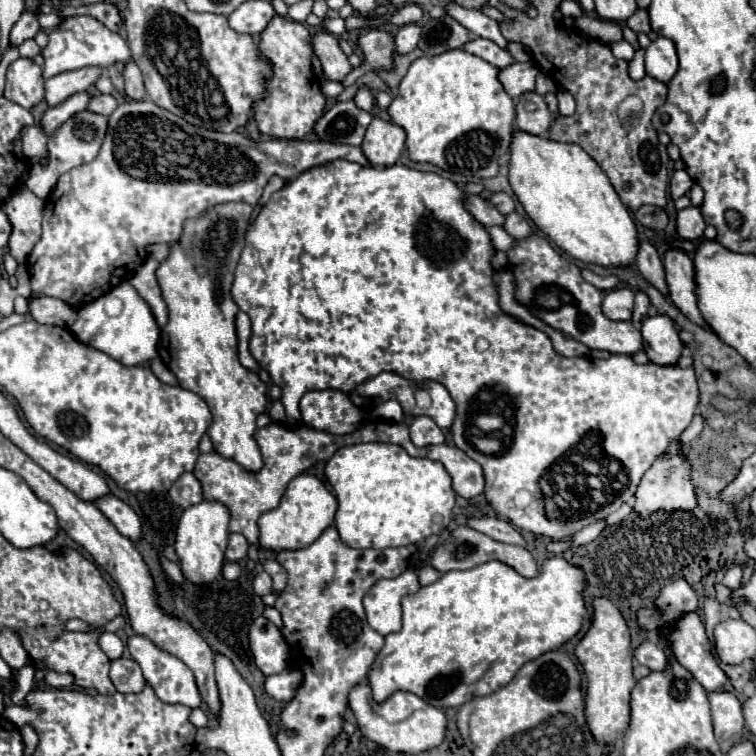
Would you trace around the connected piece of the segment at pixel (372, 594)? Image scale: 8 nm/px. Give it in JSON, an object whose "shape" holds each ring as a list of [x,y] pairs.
{"shape":[[[408,568],[398,578],[376,582],[364,596],[368,624],[382,636],[398,632],[402,628],[400,600],[406,594],[414,594],[418,588],[418,576],[412,568]]]}

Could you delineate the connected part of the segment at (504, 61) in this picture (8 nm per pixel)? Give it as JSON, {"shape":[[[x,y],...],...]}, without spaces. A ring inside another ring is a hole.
{"shape":[[[476,38],[476,40],[468,42],[468,44],[464,46],[464,50],[468,50],[470,54],[476,54],[476,56],[480,56],[480,58],[484,58],[486,62],[490,62],[490,64],[494,64],[494,66],[498,66],[498,68],[506,68],[506,66],[510,66],[510,64],[516,62],[504,48],[496,46],[496,44],[490,42],[490,40],[484,40],[484,38]]]}

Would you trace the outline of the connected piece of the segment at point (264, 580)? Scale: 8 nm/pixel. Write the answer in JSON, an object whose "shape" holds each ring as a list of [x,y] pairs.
{"shape":[[[260,572],[256,578],[254,578],[254,592],[258,596],[266,596],[272,592],[272,580],[266,572]]]}

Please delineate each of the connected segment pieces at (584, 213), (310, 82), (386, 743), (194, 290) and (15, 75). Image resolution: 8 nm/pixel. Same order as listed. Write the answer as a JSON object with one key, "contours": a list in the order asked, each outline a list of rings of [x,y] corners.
{"contours":[[[[514,132],[508,178],[526,214],[568,256],[604,268],[628,268],[636,262],[640,248],[636,222],[604,170],[580,146]]],[[[274,16],[270,26],[260,36],[260,50],[264,58],[270,58],[274,64],[274,78],[270,78],[270,94],[254,106],[254,120],[258,130],[272,138],[302,140],[314,130],[316,120],[326,110],[326,98],[320,92],[318,76],[312,72],[312,34],[310,30],[294,20]]],[[[368,682],[356,684],[348,694],[350,710],[356,716],[358,728],[362,734],[366,734],[372,742],[378,742],[380,746],[402,752],[402,754],[418,754],[424,750],[430,750],[438,744],[442,744],[446,734],[446,716],[442,710],[430,706],[422,698],[418,698],[412,692],[398,690],[388,700],[376,702],[372,698],[372,690]]],[[[228,202],[184,224],[182,238],[158,268],[158,282],[170,310],[168,324],[160,334],[158,354],[166,356],[166,364],[176,374],[180,386],[196,392],[210,406],[214,420],[208,436],[214,452],[238,462],[248,472],[260,472],[264,462],[254,432],[258,414],[268,406],[268,388],[256,372],[250,372],[238,360],[234,326],[238,306],[230,298],[234,268],[244,246],[250,214],[250,204]]],[[[18,58],[10,64],[6,74],[4,98],[32,108],[44,98],[44,78],[42,68],[28,58]]]]}

